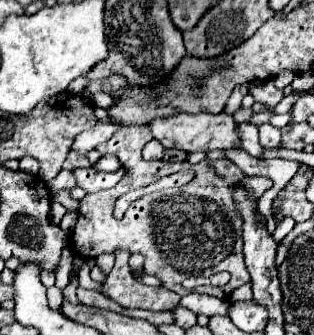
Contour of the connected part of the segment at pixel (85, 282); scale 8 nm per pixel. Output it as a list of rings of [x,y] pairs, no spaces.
[[[86,260],[85,263],[82,265],[79,271],[79,285],[83,288],[87,288],[89,290],[95,290],[97,292],[102,292],[102,284],[93,281],[89,277],[89,272],[91,271],[92,267],[96,265],[95,260]]]

